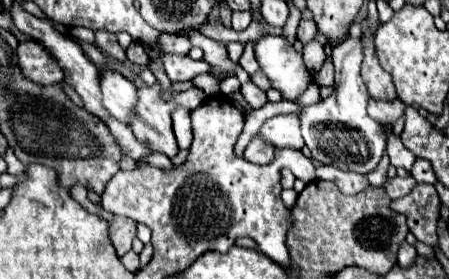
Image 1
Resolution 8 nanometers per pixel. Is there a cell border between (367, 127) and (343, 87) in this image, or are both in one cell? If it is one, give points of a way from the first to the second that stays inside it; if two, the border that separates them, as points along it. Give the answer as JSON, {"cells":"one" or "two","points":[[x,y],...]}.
{"cells":"one","points":[[362,122]]}

